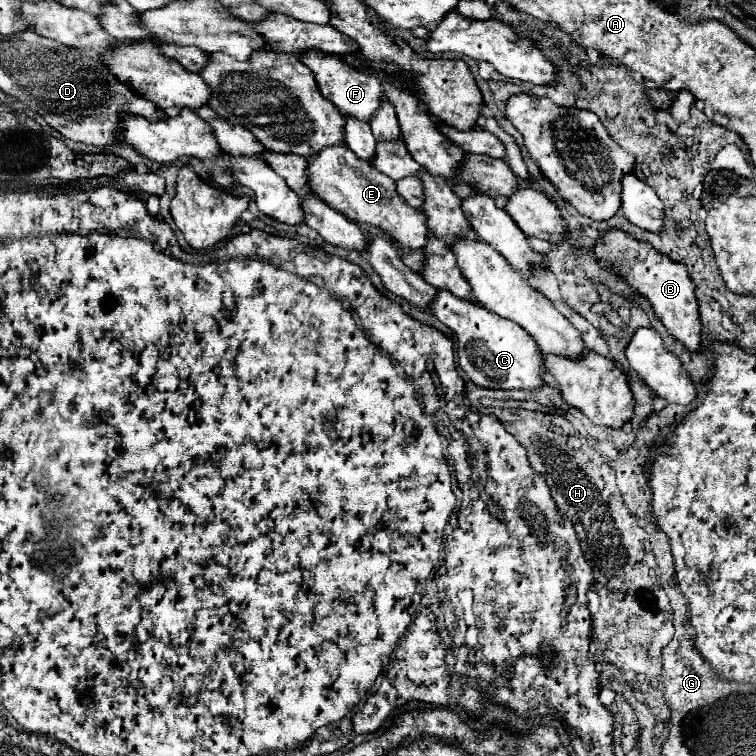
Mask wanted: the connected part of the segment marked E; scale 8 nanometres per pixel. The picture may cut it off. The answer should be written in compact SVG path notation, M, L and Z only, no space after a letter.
M330 146L322 154L314 154L308 158L308 174L312 190L334 210L344 214L348 220L356 224L370 224L380 228L398 248L422 250L428 238L426 214L416 210L404 202L404 198L396 192L396 182L378 172L348 150L348 146Z

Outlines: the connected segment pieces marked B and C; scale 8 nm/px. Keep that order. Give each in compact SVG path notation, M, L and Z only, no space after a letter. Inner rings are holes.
M622 230L606 232L602 242L596 246L596 256L604 264L610 262L636 292L640 292L650 300L656 316L664 322L664 326L676 340L680 340L690 352L700 352L702 320L698 312L698 300L694 294L694 282L686 266L674 262L672 258L654 250L650 244L644 244Z
M440 290L440 298L432 302L432 312L456 334L458 364L476 386L494 390L528 390L528 392L546 386L544 354L536 346L536 342L532 342L532 336L514 322L504 322L504 318L488 314L478 304L460 302L460 298L448 294L448 290Z

